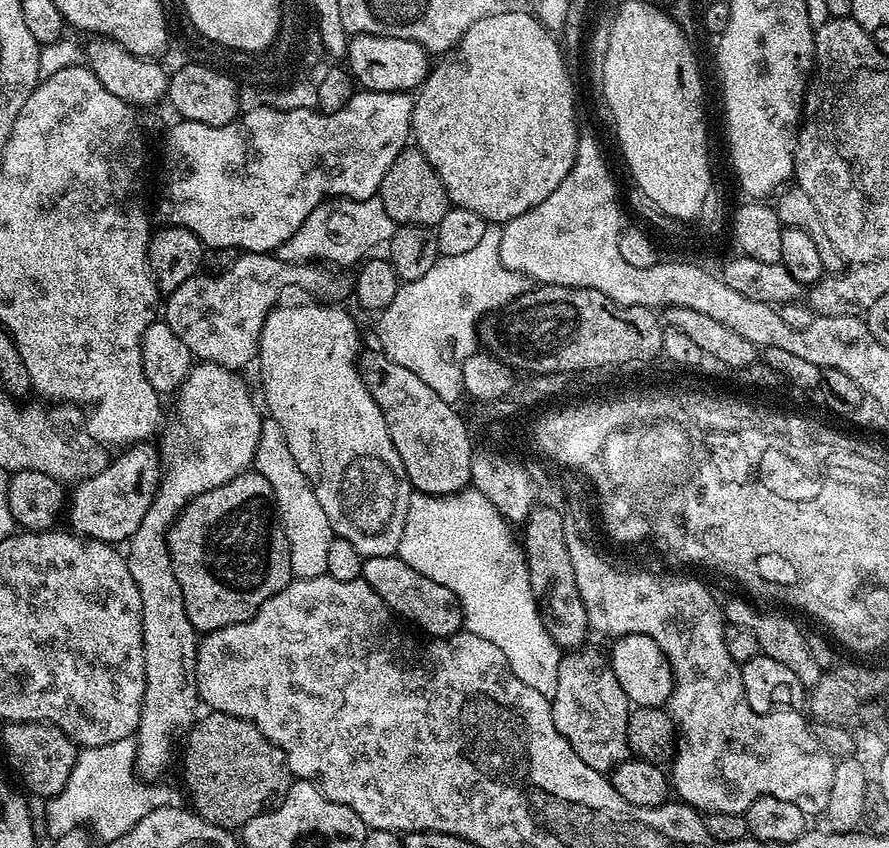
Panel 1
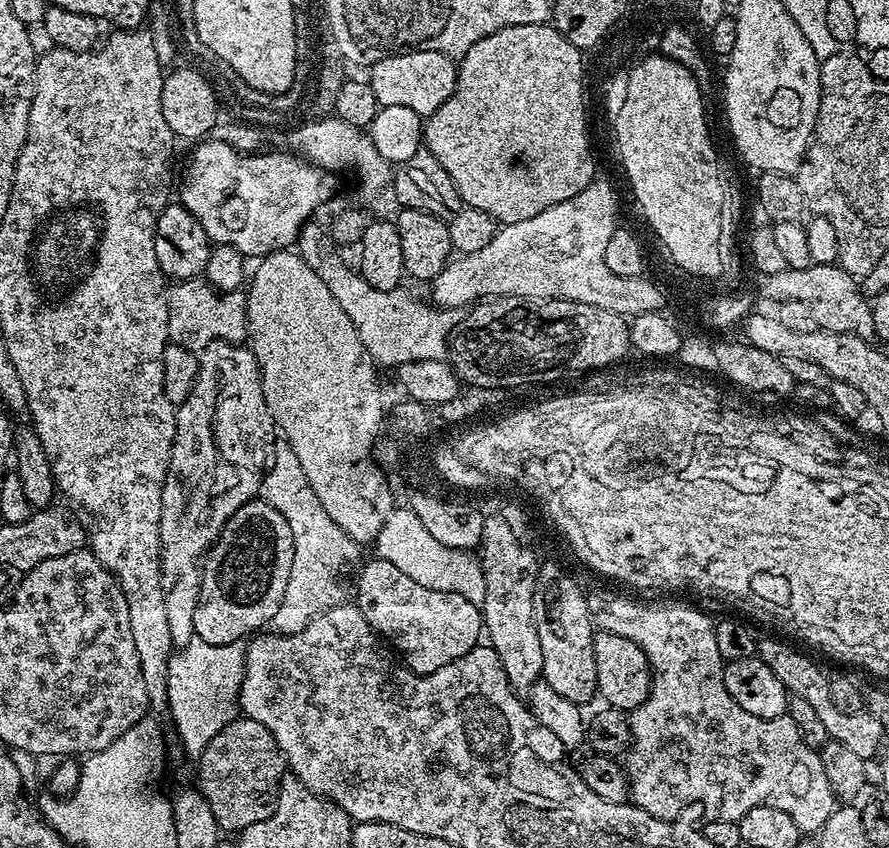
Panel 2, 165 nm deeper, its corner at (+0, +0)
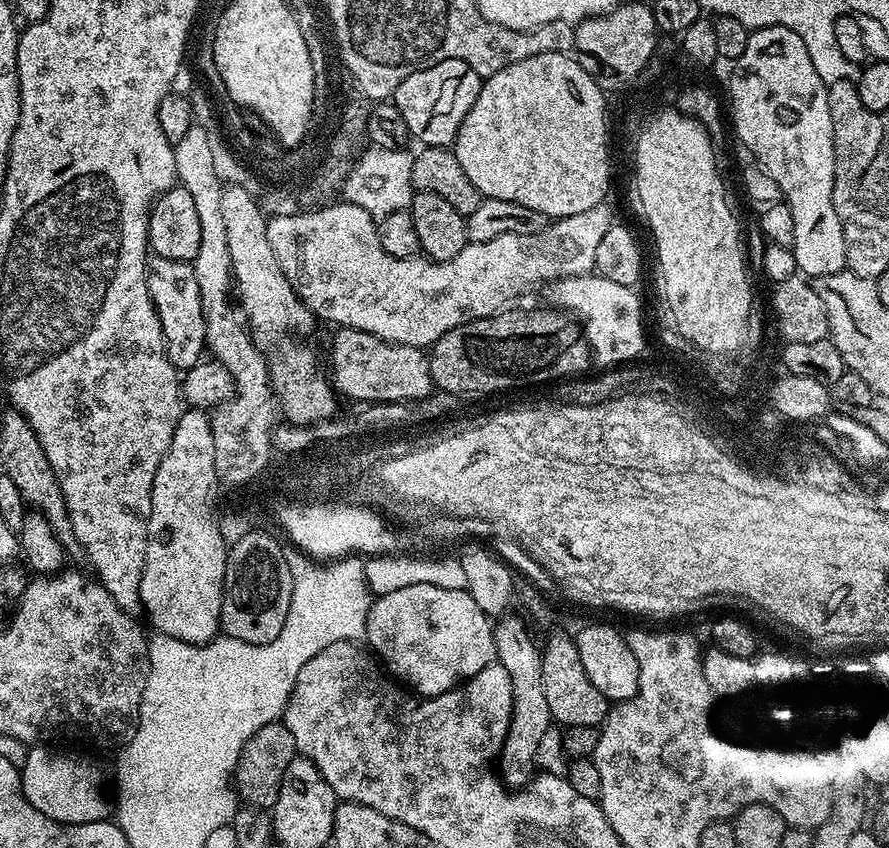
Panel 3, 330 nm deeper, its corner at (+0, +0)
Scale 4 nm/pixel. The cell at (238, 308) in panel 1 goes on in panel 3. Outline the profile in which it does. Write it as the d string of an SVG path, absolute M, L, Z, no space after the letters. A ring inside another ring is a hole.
M153 255L146 273L150 298L162 324L164 352L177 370L187 370L202 360L206 352L204 335L206 326L202 318L202 294L198 290L198 278L194 278L191 263Z

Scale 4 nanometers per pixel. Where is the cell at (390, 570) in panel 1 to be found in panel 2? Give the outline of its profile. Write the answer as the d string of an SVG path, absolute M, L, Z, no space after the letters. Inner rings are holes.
M372 558L369 564L361 566L356 576L354 603L362 610L362 618L399 653L404 667L418 676L450 666L454 658L462 658L482 640L481 605L462 598L462 594L421 586L414 578L402 574L394 562Z

